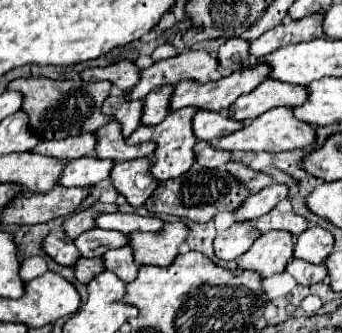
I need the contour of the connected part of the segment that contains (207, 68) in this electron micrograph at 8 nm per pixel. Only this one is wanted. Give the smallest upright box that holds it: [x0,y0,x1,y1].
[125,50,221,100]

